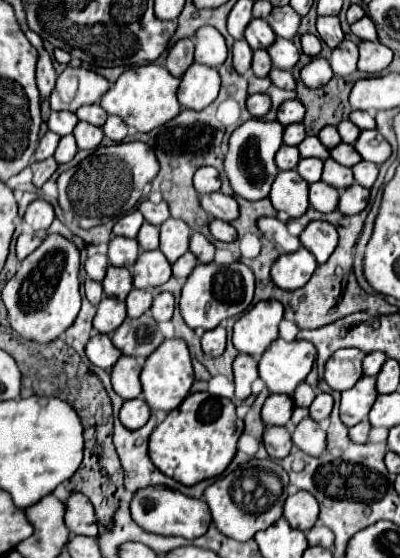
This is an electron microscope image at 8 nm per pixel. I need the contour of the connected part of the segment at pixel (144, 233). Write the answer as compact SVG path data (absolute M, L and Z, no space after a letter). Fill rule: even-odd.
M145 221L143 227L141 227L141 231L139 231L139 235L137 235L137 241L139 241L141 251L157 249L159 247L159 227Z

